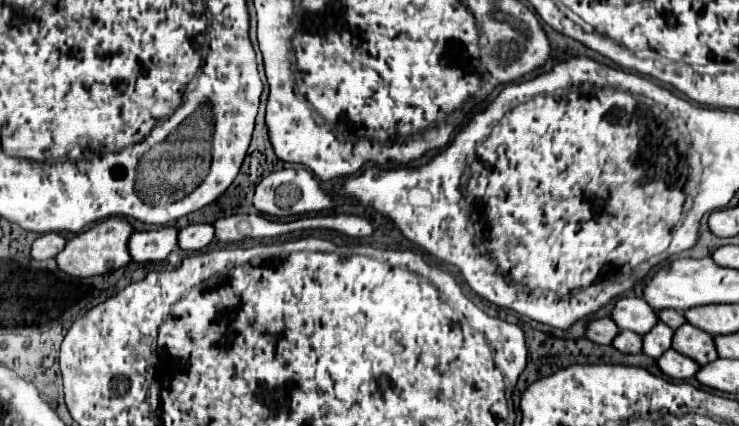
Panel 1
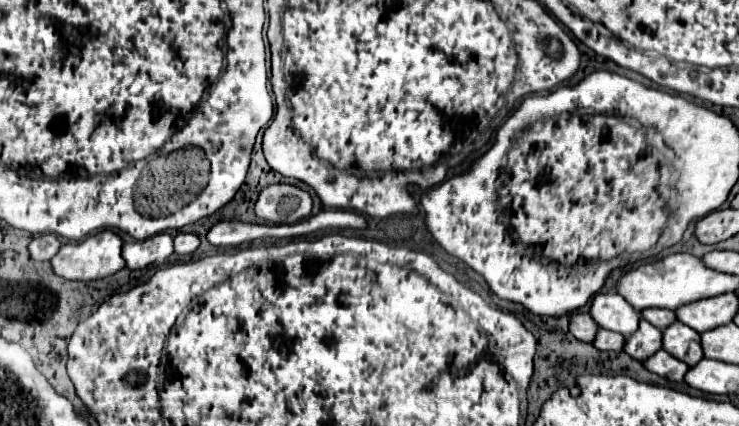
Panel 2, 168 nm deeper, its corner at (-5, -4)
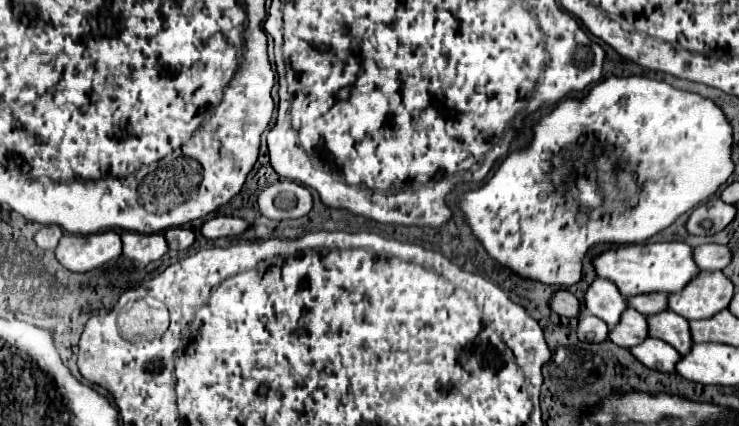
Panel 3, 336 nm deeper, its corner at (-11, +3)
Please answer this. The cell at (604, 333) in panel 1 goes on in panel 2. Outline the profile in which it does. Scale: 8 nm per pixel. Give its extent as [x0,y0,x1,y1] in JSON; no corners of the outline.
[570,313,598,343]

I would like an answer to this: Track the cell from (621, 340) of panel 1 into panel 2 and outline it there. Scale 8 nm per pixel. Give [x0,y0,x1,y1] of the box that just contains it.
[592,329,624,351]

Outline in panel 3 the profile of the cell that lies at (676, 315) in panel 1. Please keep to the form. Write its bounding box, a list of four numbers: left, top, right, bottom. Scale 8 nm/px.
[628,294,668,316]

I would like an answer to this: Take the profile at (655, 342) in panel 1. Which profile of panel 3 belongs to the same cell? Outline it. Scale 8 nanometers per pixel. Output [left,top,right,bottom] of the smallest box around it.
[610,308,648,348]

